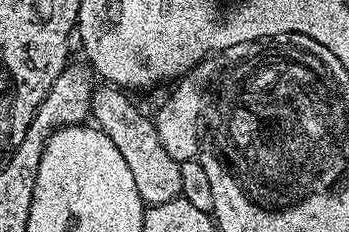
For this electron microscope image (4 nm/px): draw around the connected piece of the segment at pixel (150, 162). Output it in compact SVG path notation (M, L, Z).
M100 85L93 90L92 93L92 109L91 118L94 120L95 126L99 130L104 131L110 137L110 141L114 141L114 149L118 149L118 153L122 153L127 167L130 169L131 175L134 176L134 185L138 188L138 197L142 197L142 201L147 206L162 205L171 199L181 198L184 187L184 170L185 168L178 162L174 161L174 157L170 157L170 153L166 153L166 149L162 149L162 141L158 138L158 129L155 122L151 118L148 119L128 100L129 92L127 90L113 87L111 85Z

